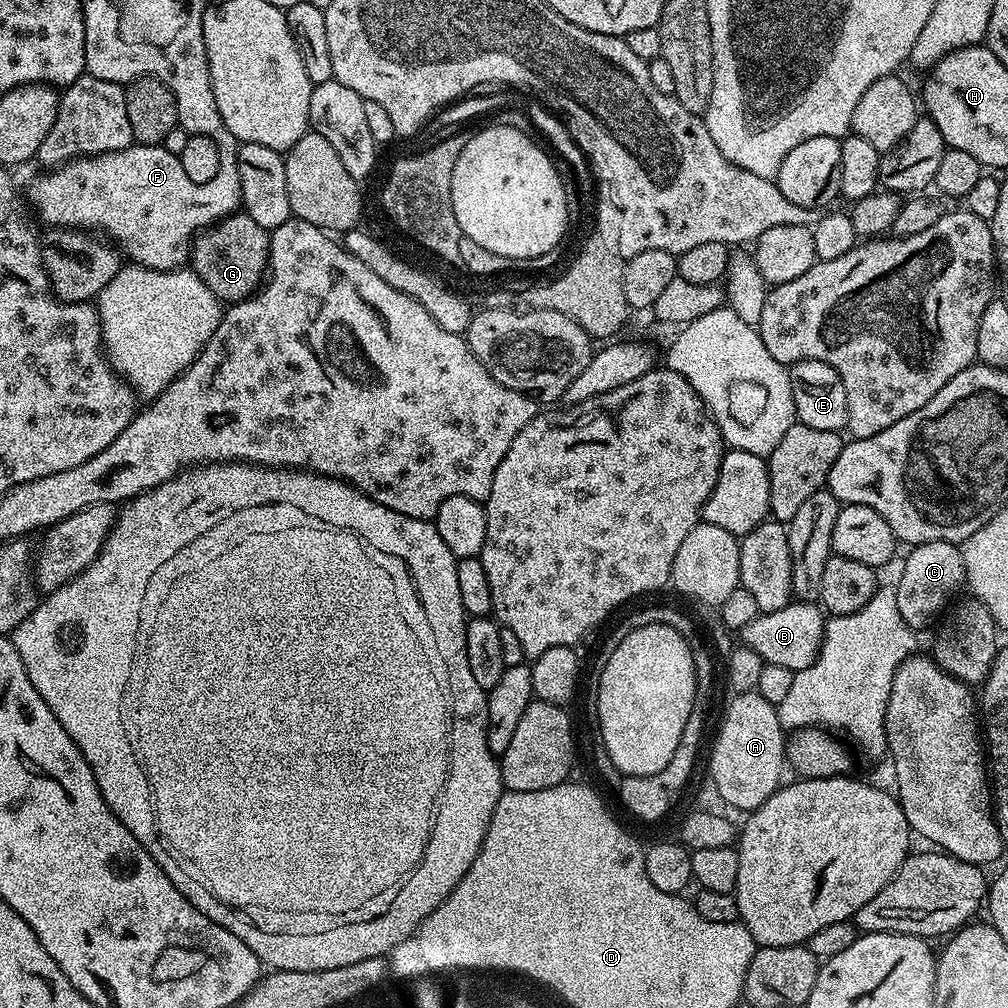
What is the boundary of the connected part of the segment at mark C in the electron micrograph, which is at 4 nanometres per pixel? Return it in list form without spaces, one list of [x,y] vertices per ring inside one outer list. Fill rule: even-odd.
[[[945,540],[915,545],[909,552],[911,553],[904,564],[904,572],[896,580],[898,610],[901,611],[903,621],[913,631],[920,632],[932,622],[934,624],[957,595],[956,590],[965,581],[964,562],[959,547]]]

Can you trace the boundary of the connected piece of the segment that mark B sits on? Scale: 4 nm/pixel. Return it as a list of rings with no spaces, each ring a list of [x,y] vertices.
[[[793,602],[782,606],[782,610],[761,612],[750,622],[750,626],[739,629],[739,643],[743,647],[754,650],[764,659],[765,664],[786,666],[793,674],[806,670],[820,653],[824,637],[824,621],[826,613],[816,602]]]

